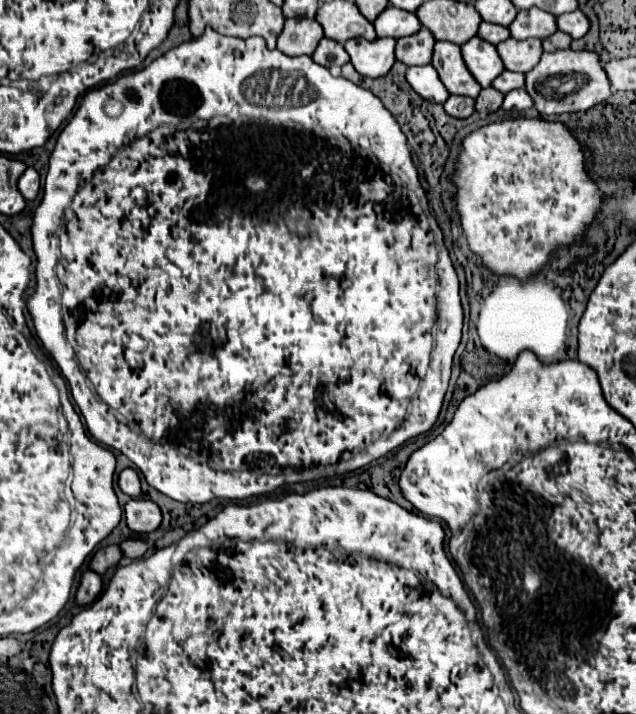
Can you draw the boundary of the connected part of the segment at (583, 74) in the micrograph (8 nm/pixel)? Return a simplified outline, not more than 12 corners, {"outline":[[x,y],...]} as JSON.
{"outline":[[544,52],[524,88],[542,116],[610,96],[596,52]]}

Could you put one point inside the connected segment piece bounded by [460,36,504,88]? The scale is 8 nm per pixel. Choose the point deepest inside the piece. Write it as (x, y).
(480, 58)

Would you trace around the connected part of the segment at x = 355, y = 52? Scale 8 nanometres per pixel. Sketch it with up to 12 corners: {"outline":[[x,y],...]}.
{"outline":[[394,38],[344,44],[356,72],[380,78],[396,62]]}

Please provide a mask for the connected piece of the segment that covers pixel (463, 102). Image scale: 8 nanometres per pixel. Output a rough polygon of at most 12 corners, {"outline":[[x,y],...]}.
{"outline":[[450,96],[444,110],[452,118],[468,118],[474,112],[474,100]]}

